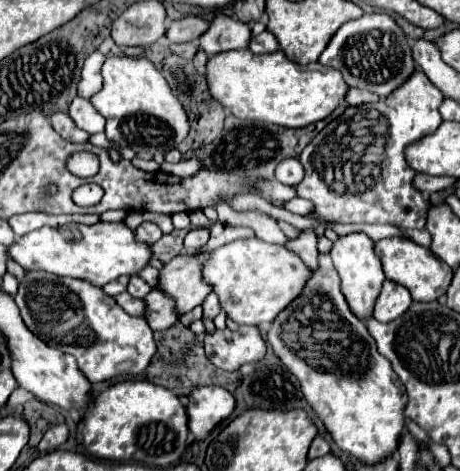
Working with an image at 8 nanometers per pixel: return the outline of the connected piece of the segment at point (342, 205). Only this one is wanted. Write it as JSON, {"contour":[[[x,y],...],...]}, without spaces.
{"contour":[[[417,68],[407,86],[401,86],[395,94],[375,104],[347,108],[301,152],[299,162],[305,168],[305,178],[295,186],[297,196],[311,200],[311,214],[329,222],[393,224],[405,230],[423,230],[431,202],[413,186],[417,172],[407,164],[405,148],[433,134],[443,124],[439,116],[441,104],[443,94]]]}

